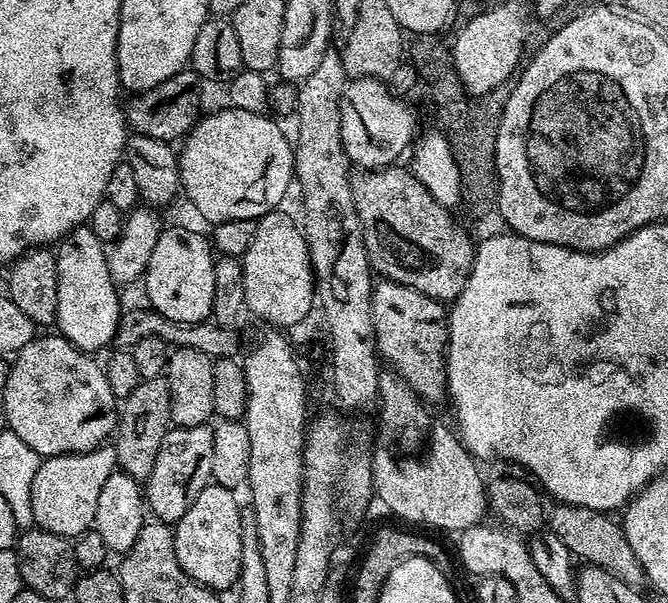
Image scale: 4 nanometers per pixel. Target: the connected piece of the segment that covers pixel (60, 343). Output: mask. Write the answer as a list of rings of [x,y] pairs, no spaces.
[[[37,335],[22,350],[15,353],[12,369],[4,380],[4,416],[8,419],[7,431],[18,434],[30,450],[42,458],[65,456],[71,452],[89,452],[101,447],[104,440],[116,431],[118,401],[106,382],[101,361],[76,348],[64,336]]]

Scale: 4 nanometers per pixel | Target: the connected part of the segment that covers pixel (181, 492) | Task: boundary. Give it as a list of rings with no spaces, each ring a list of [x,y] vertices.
[[[208,424],[169,427],[166,438],[162,438],[162,446],[158,446],[158,458],[154,458],[152,471],[146,476],[146,504],[157,521],[172,526],[190,510],[190,502],[194,502],[212,480],[213,458],[214,434]]]

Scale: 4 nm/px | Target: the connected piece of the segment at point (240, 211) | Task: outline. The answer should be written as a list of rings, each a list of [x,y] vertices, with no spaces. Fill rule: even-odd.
[[[224,106],[221,112],[212,112],[209,114],[201,115],[200,119],[196,121],[196,124],[189,129],[187,136],[183,137],[182,145],[178,152],[179,161],[179,175],[180,186],[183,195],[188,195],[190,203],[196,207],[196,212],[204,220],[209,220],[209,225],[215,226],[222,222],[230,222],[231,220],[259,220],[268,212],[275,212],[281,207],[280,204],[284,200],[284,195],[288,192],[288,187],[293,187],[294,184],[294,144],[282,129],[276,125],[277,121],[273,119],[271,115],[262,112],[251,112],[250,110],[238,110],[231,106]]]

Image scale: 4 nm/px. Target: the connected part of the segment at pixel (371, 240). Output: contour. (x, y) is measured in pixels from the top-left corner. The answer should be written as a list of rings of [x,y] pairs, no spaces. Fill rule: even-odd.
[[[400,167],[374,168],[352,176],[354,210],[358,214],[370,266],[377,277],[412,287],[434,300],[455,302],[472,272],[474,240],[472,244],[463,226],[452,217],[453,213],[436,201],[434,194],[418,182],[414,173],[407,167]]]

